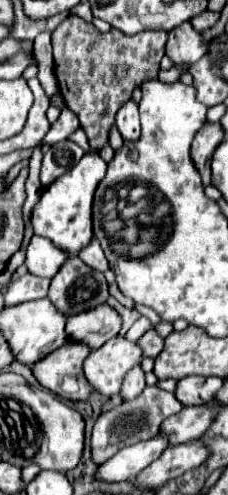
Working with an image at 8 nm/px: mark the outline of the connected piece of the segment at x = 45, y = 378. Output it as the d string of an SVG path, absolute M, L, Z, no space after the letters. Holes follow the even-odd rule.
M68 340L56 352L52 352L44 360L40 360L40 364L34 364L32 372L44 388L52 390L54 394L58 394L62 398L74 400L74 402L88 400L90 394L94 392L94 388L90 386L90 382L86 380L84 370L82 370L82 364L88 358L88 354L90 354L90 348L86 344ZM66 374L72 374L72 376L78 378L78 384L80 384L78 392L68 394L68 392L62 390L62 378Z

